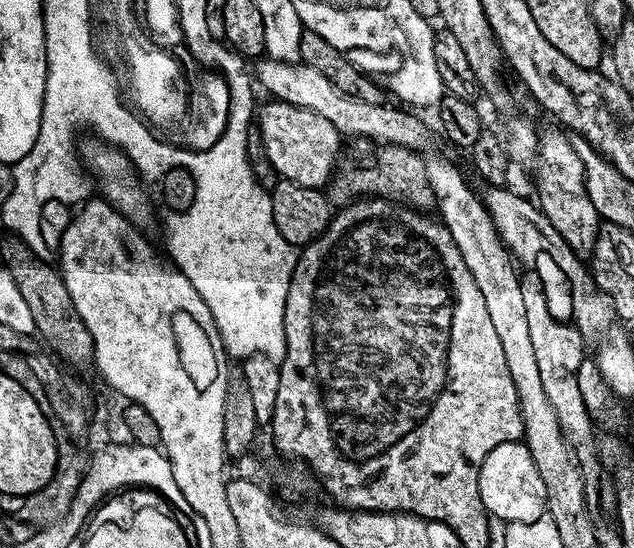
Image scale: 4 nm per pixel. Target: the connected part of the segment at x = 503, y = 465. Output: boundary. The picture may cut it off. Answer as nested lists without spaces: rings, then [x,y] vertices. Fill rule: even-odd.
[[[523,441],[498,444],[498,448],[484,457],[478,469],[480,499],[493,519],[501,518],[501,523],[504,524],[533,522],[546,513],[546,484],[542,484],[542,476],[538,476],[538,468],[534,465],[534,456],[530,456]]]

